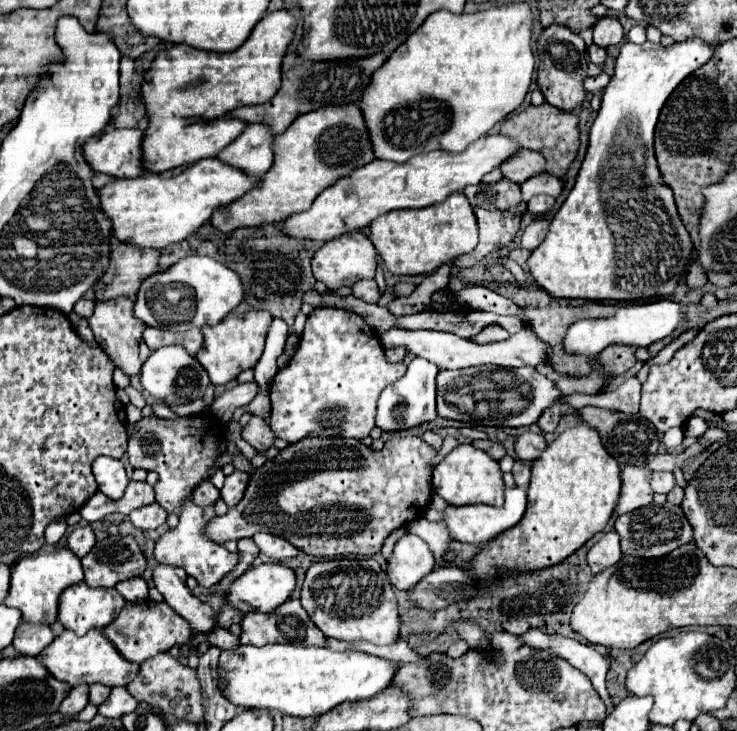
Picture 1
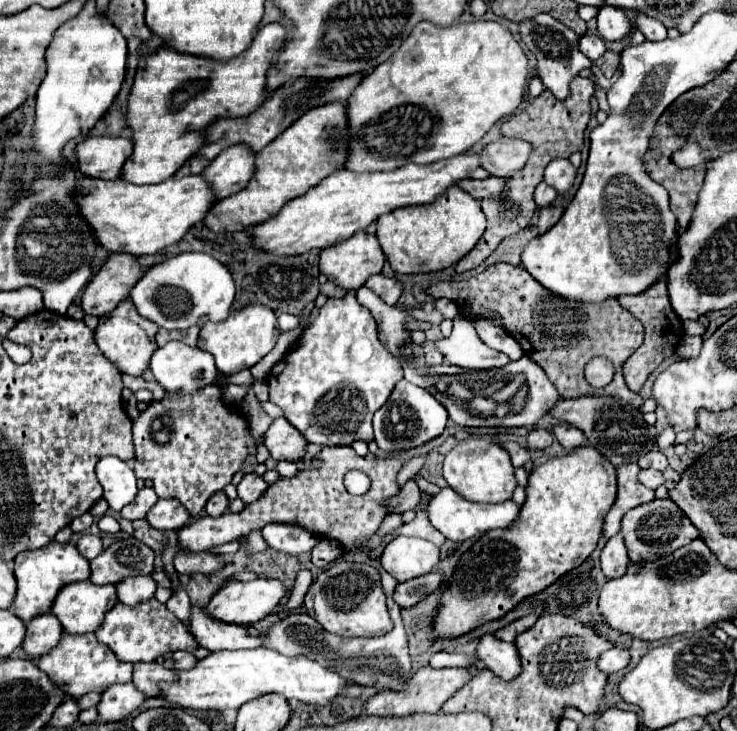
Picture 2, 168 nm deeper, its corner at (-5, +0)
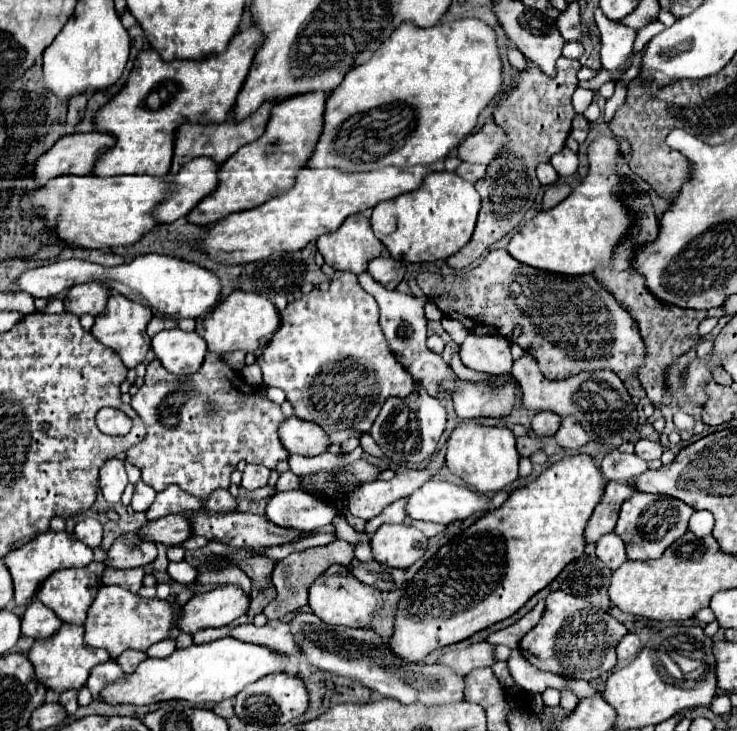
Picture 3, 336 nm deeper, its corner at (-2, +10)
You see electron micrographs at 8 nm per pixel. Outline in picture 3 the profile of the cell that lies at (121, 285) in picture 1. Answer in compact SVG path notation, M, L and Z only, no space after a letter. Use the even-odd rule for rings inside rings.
M98 282L78 284L68 290L68 294L64 298L64 308L66 308L66 312L70 312L74 316L82 316L82 314L98 316L98 314L102 314L106 300L108 300L108 288L104 288L102 284L98 284Z

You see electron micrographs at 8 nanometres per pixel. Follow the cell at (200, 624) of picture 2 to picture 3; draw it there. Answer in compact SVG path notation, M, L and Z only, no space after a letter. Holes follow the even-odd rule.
M270 620L262 628L256 628L254 624L242 624L242 626L234 628L230 634L242 642L266 646L266 648L286 654L286 656L300 656L298 642L294 640L290 626L280 620Z

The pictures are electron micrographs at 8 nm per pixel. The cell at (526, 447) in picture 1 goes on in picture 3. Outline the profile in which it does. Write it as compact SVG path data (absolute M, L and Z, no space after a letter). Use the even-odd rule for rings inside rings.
M538 412L534 418L532 418L532 430L536 432L538 438L542 436L554 436L558 432L562 424L562 418L556 414L556 412Z

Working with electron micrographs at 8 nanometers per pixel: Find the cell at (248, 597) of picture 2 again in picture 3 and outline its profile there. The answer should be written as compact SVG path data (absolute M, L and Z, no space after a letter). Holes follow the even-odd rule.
M226 584L212 592L192 596L182 606L176 626L186 634L194 634L202 628L228 626L248 612L248 604L250 598L238 586Z

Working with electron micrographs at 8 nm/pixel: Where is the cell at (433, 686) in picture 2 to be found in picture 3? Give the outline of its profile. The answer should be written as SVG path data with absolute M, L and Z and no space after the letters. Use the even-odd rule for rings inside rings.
M478 642L478 644L464 648L464 650L446 652L440 658L440 664L452 666L452 670L456 670L462 676L470 674L474 668L492 666L494 662L496 662L496 656L494 656L494 646L490 642Z

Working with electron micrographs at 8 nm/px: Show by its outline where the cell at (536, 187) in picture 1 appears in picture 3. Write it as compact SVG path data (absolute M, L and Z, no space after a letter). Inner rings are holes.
M564 146L558 154L552 156L550 164L558 170L560 176L570 176L570 174L574 174L576 168L578 168L578 156L572 154L572 150L570 150L568 146Z

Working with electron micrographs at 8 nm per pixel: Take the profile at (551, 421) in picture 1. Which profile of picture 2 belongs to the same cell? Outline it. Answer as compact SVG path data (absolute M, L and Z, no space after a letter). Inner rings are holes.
M557 424L553 428L553 436L561 442L561 446L565 450L573 450L573 448L577 448L577 446L587 442L585 434L581 430L577 430L575 426L571 426L571 424Z

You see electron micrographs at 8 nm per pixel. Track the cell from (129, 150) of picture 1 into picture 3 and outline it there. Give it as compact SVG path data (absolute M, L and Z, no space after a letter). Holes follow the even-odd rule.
M74 132L62 136L48 152L44 152L38 158L34 166L34 178L38 182L46 182L50 178L66 174L90 174L96 158L108 152L114 146L114 142L114 136L100 132Z

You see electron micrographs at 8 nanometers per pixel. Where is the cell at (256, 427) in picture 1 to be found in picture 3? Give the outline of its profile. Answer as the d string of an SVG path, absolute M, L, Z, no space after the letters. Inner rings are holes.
M288 418L280 430L280 440L284 448L290 454L300 454L300 456L318 456L324 454L330 448L328 434L314 422L300 420L300 418Z

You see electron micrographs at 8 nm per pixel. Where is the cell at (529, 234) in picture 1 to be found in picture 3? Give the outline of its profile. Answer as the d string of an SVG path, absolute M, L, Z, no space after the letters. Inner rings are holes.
M556 182L552 186L548 186L546 194L544 194L544 200L542 200L542 208L548 210L548 208L554 208L556 204L560 204L568 194L570 194L570 186L564 184L564 182Z

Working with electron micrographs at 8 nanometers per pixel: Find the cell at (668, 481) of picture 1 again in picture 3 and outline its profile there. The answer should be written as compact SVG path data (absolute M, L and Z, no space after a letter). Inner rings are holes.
M618 448L610 450L600 462L600 472L606 480L626 480L648 470L648 464L636 454L620 452Z

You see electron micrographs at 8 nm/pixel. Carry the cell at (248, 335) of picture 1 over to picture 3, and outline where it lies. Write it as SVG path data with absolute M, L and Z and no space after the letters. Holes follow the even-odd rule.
M232 292L226 300L220 300L212 312L208 312L202 318L196 318L196 332L206 340L208 350L218 354L234 350L254 352L272 338L278 326L280 326L280 314L276 306L268 298L254 292Z

